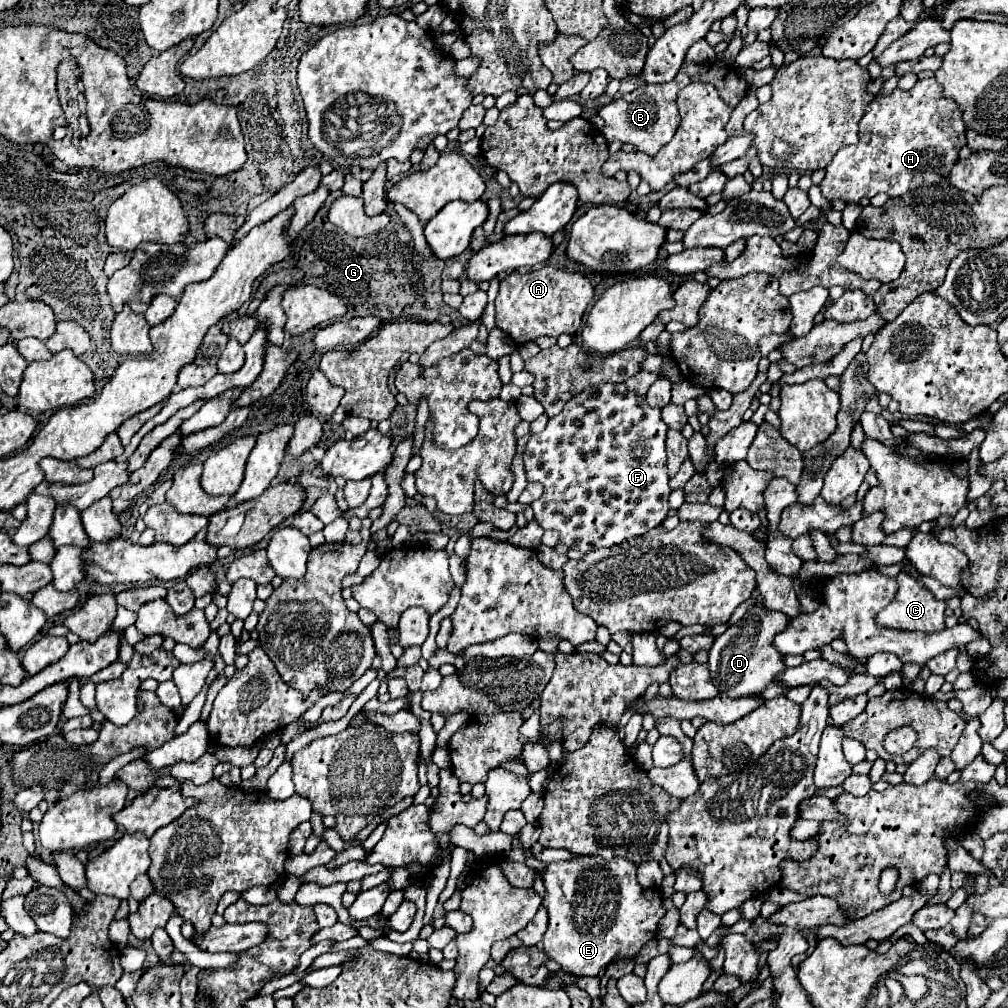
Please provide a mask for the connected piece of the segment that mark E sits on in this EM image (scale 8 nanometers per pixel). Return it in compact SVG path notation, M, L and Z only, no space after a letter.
M574 855L568 861L550 863L544 873L542 881L546 887L546 895L542 905L548 911L550 925L544 933L544 951L550 959L558 961L564 969L578 975L592 975L596 977L598 971L610 965L614 959L632 959L638 951L658 933L658 921L666 913L662 907L662 893L658 889L646 889L636 881L636 865L622 857L614 857L606 861L604 857L596 855Z

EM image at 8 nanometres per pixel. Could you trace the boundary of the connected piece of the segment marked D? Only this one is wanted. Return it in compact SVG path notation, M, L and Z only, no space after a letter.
M754 607L754 615L746 613L738 623L728 627L726 633L716 637L708 659L714 685L730 699L754 695L766 685L770 685L770 677L784 669L782 655L772 647L772 639L778 631L786 629L788 623L790 619L782 617L782 613L764 611L764 607Z

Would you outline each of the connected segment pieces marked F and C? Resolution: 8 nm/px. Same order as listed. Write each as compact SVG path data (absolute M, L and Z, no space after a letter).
M600 383L596 387L588 387L584 389L582 393L574 395L566 405L564 409L550 417L548 419L548 425L542 433L538 435L530 435L528 443L526 443L526 449L524 449L524 471L526 471L526 479L528 481L536 481L536 483L542 483L544 485L544 493L538 501L532 503L532 509L534 509L534 519L536 523L542 527L542 529L554 529L560 533L560 541L568 547L568 549L576 549L580 553L590 553L594 549L600 549L600 547L610 547L610 545L618 545L622 543L626 537L636 537L636 535L644 535L646 531L650 531L652 527L658 527L668 511L670 511L670 503L668 503L668 497L670 497L670 477L668 477L668 471L666 471L666 449L664 449L664 439L666 439L666 423L660 419L660 409L654 409L646 403L646 397L644 395L636 395L634 391L626 389L624 383Z
M908 573L898 575L898 585L900 587L898 587L898 593L896 593L894 601L876 615L878 625L888 627L888 629L898 629L898 631L922 631L922 633L942 631L944 621L946 621L946 615L944 615L946 603L938 601L920 581L916 581Z

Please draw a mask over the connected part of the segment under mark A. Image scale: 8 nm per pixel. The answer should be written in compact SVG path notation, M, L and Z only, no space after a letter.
M552 265L538 269L518 269L500 281L500 291L495 299L496 326L511 336L516 344L536 341L541 336L558 337L562 333L574 335L582 325L586 307L592 301L592 283L576 269Z

